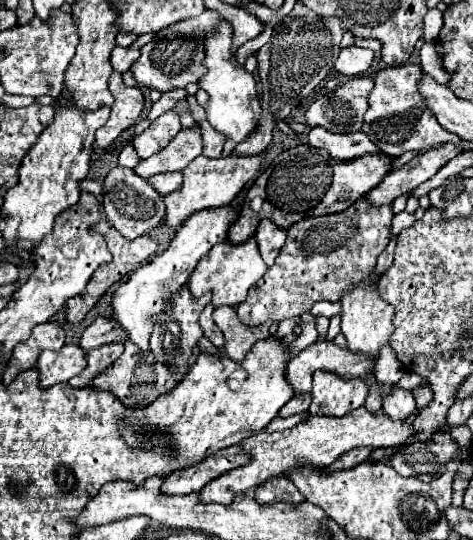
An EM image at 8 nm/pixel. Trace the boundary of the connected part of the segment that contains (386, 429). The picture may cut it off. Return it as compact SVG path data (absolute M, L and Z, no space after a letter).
M358 407L356 411L344 415L344 417L332 417L332 415L310 415L306 421L298 423L292 429L280 431L280 433L266 433L260 431L258 435L250 435L250 439L244 439L240 445L246 453L252 455L252 461L244 467L232 469L224 475L220 475L218 479L210 481L202 491L200 497L206 503L224 503L230 505L234 495L238 493L246 493L248 489L254 489L256 485L284 475L288 469L296 467L298 461L306 459L310 463L314 463L316 467L328 467L336 461L336 457L340 457L342 453L356 449L356 447L400 447L402 443L406 443L412 435L416 435L414 427L410 421L394 421L390 419L384 411L378 413L370 413L364 407Z

